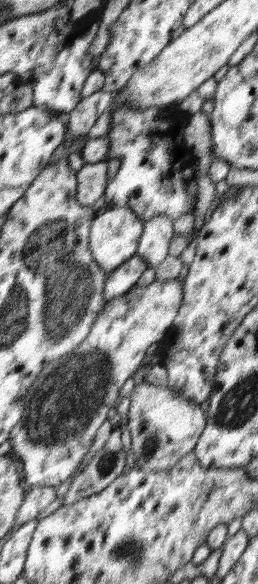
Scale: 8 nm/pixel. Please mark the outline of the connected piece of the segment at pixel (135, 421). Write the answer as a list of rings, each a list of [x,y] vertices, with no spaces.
[[[137,381],[130,397],[128,428],[135,465],[148,471],[162,471],[195,450],[206,425],[207,414],[192,401],[178,396],[165,385]]]

